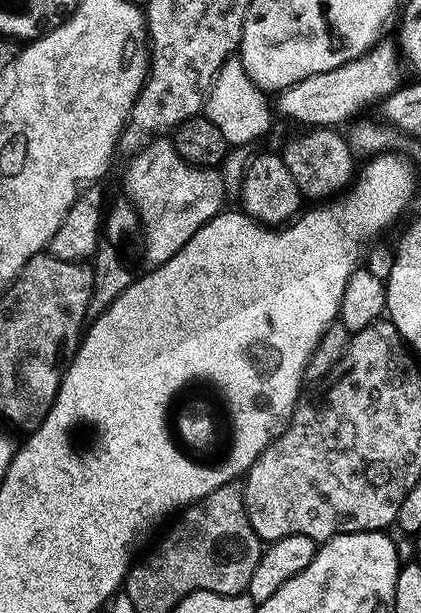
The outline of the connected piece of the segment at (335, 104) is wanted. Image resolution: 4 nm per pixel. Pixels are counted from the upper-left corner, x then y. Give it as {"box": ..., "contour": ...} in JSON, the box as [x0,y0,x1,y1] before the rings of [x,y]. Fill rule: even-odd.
{"box":[277,38,402,128],"contour":[[[384,38],[375,43],[368,53],[346,62],[340,68],[308,76],[281,91],[277,95],[277,113],[299,122],[302,128],[340,126],[340,123],[364,109],[366,104],[376,104],[399,88],[402,82],[399,66],[401,68],[402,62],[397,45],[391,39]]]}

